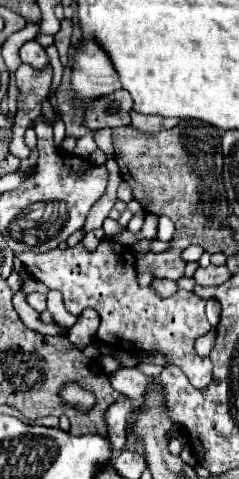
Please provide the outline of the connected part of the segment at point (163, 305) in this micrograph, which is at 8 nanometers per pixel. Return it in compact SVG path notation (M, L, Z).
M102 239L96 251L88 251L78 243L64 251L20 253L18 259L26 269L30 269L32 279L62 293L64 307L72 315L78 317L86 307L100 313L102 323L96 331L100 343L132 353L158 351L166 357L168 365L180 367L196 389L204 389L212 381L212 363L208 357L200 357L194 349L194 341L210 331L210 323L204 313L204 299L184 289L172 297L160 297L152 287L140 287L136 257L130 247Z

